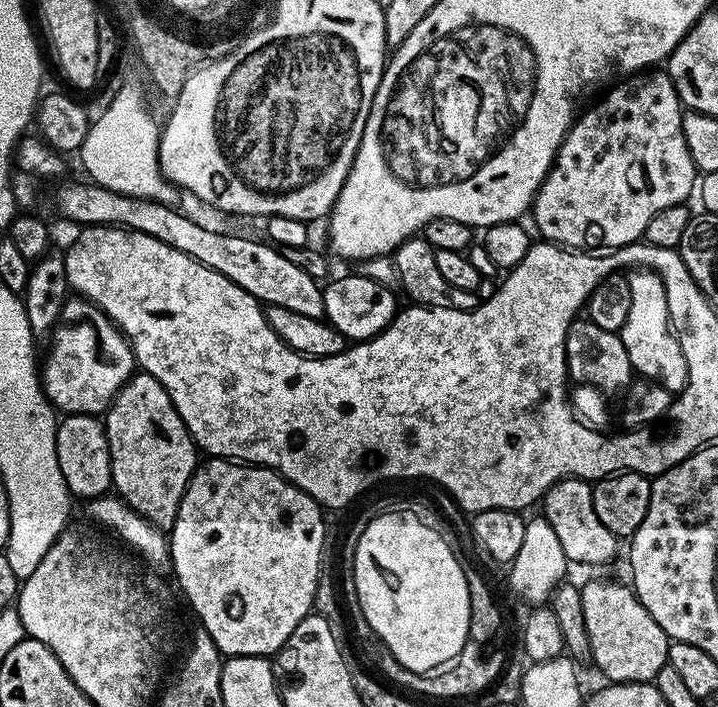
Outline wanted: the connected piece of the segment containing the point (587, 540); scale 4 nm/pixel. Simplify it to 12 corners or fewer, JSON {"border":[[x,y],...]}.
{"border":[[560,480],[542,501],[573,565],[608,564],[618,538],[594,510],[592,484]]}

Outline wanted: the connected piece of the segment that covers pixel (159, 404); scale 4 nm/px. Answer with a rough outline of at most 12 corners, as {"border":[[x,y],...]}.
{"border":[[137,371],[102,423],[112,488],[171,530],[198,449]]}

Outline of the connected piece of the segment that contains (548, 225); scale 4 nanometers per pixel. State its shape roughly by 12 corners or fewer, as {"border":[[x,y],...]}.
{"border":[[667,71],[573,119],[530,217],[573,250],[637,243],[698,169]]}

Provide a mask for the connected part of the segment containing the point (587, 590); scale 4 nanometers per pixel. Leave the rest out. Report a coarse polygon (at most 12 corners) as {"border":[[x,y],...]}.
{"border":[[627,583],[580,588],[591,663],[647,684],[668,635]]}

